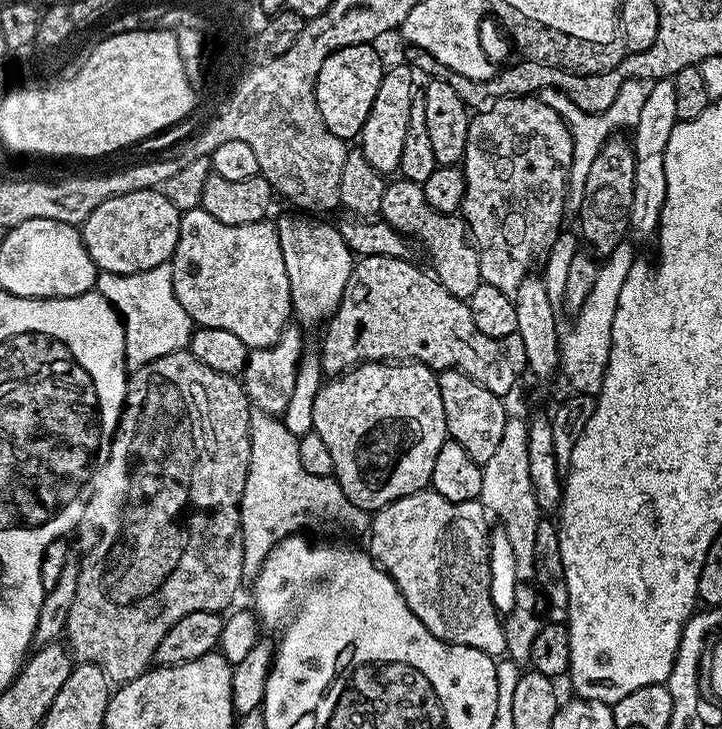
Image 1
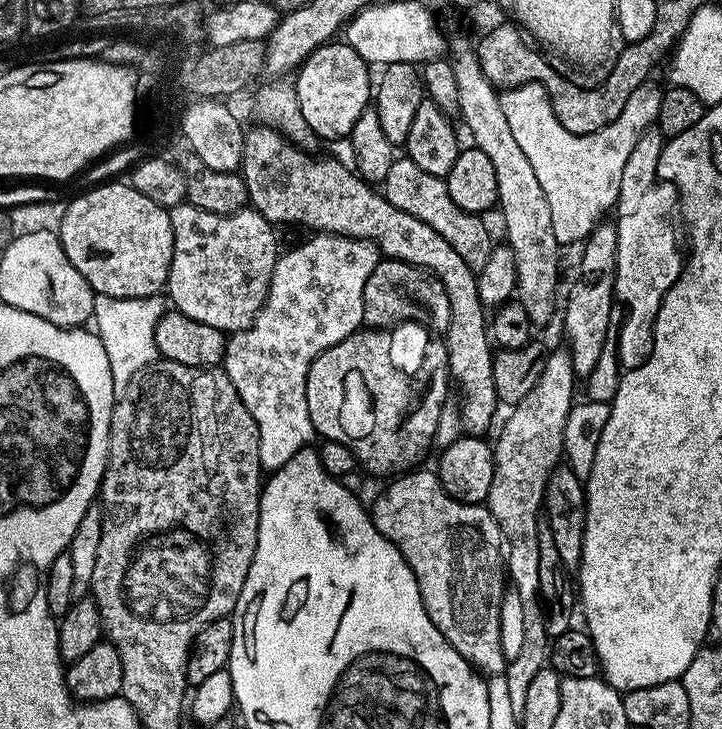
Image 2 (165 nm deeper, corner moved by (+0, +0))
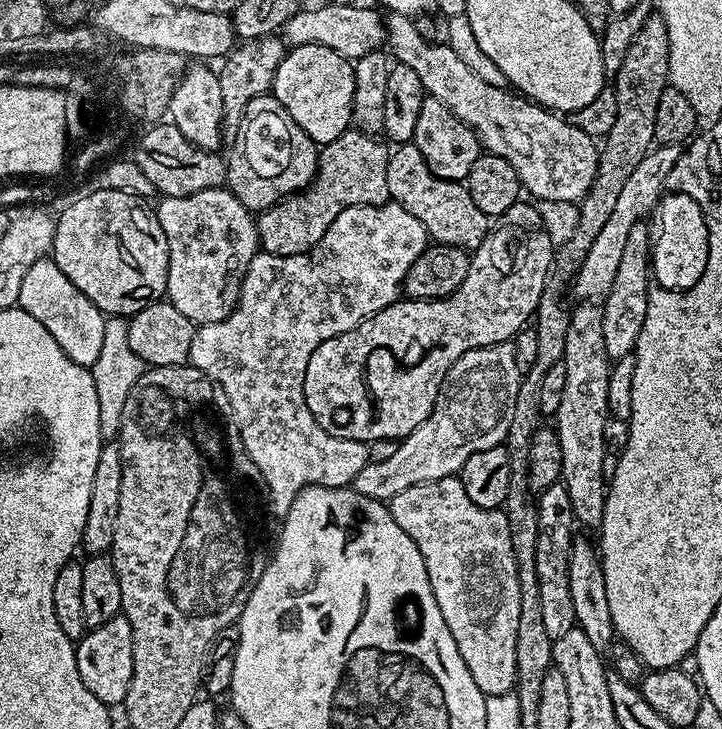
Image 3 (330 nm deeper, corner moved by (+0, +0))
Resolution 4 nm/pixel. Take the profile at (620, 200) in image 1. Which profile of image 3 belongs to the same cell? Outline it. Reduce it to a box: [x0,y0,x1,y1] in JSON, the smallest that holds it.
[554,302,612,529]

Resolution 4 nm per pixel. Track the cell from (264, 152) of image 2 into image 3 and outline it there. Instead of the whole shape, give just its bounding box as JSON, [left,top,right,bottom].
[226,94,318,214]

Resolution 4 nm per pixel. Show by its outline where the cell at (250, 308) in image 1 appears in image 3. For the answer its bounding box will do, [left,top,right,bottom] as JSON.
[154,187,258,326]

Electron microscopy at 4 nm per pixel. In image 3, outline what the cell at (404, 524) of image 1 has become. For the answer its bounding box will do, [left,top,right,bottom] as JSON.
[387,475,521,697]

